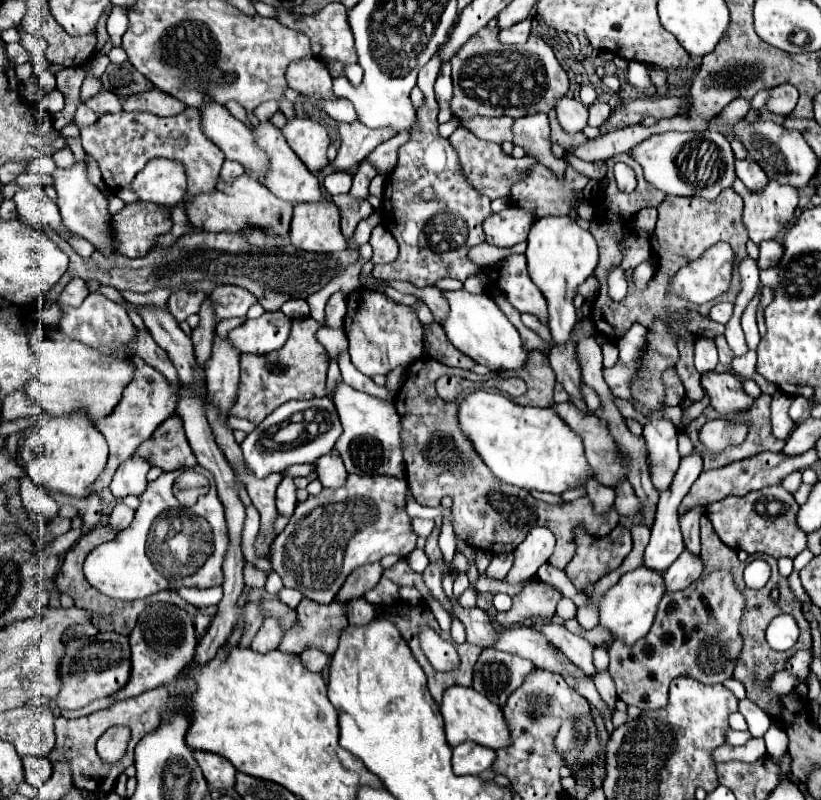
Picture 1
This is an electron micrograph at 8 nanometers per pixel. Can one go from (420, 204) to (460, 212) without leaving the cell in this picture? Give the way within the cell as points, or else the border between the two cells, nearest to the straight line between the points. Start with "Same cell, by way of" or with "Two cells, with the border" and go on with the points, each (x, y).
Same cell, by way of (440, 208)

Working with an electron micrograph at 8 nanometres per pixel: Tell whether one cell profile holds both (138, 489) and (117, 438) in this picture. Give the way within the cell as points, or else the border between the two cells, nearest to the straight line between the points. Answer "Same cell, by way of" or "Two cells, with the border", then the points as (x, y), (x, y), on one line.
Two cells, with the border (109, 488), (118, 467), (128, 457), (135, 454)

